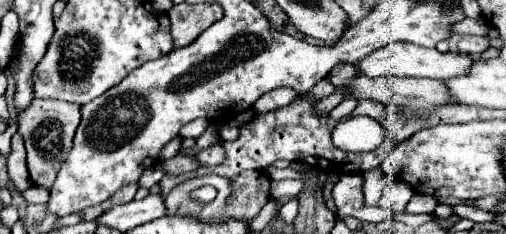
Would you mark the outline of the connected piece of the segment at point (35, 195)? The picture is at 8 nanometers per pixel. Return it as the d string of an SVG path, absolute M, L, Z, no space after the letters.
M35 185L21 192L21 195L29 204L46 204L49 201L49 190Z

